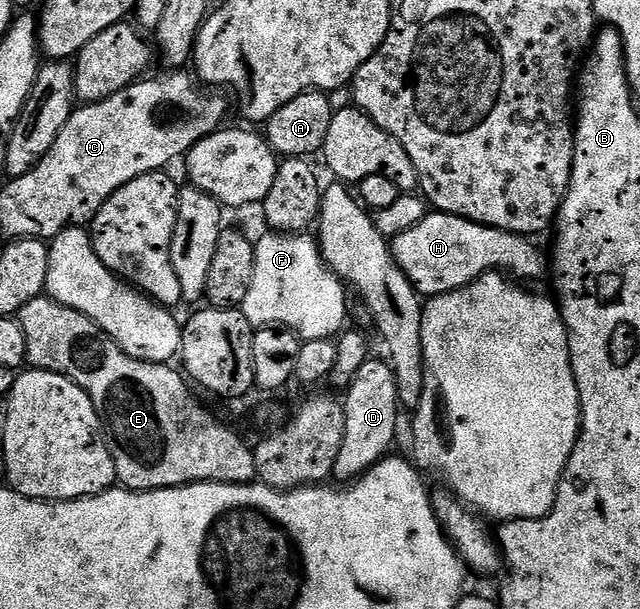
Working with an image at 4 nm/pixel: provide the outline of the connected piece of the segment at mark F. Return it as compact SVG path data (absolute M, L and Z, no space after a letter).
M266 233L255 242L254 252L256 273L252 273L252 289L248 289L240 310L255 328L273 325L307 340L334 339L347 326L347 288L326 266L321 247L309 234Z

